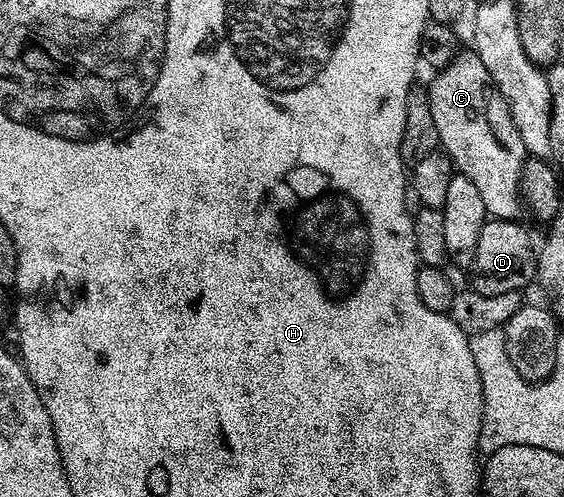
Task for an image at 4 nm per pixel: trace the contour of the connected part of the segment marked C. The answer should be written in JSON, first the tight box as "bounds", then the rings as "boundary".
{"bounds":[427,51,527,221],"boundary":[[[472,51],[458,52],[457,58],[434,77],[437,78],[427,85],[427,92],[440,148],[453,161],[454,170],[460,176],[471,179],[471,184],[478,189],[483,207],[490,218],[517,221],[520,213],[523,213],[521,172],[527,156],[525,144],[523,139],[519,139],[517,132],[511,131],[511,111],[503,107],[501,98],[497,96],[491,75],[487,75],[487,67],[483,67],[483,59],[479,59],[479,55]]]}

